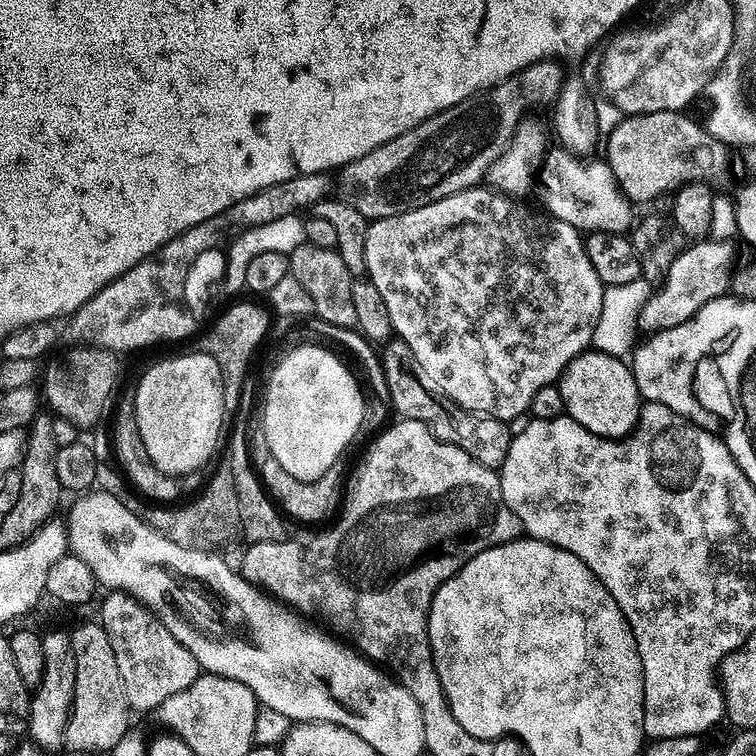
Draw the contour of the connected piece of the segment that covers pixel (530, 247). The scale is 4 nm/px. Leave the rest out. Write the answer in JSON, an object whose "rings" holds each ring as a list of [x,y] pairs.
{"rings":[[[469,186],[446,198],[438,198],[438,202],[430,202],[426,206],[418,206],[414,210],[394,214],[390,218],[371,221],[366,234],[366,250],[362,263],[368,271],[367,279],[382,294],[382,302],[386,302],[393,333],[400,338],[407,337],[408,319],[412,316],[413,322],[416,323],[412,328],[413,336],[410,336],[412,359],[424,383],[465,412],[487,414],[499,420],[516,422],[524,411],[527,413],[531,409],[535,392],[547,384],[556,384],[564,375],[564,367],[591,345],[588,328],[595,328],[598,318],[596,308],[602,308],[606,286],[600,281],[598,274],[594,274],[594,266],[590,266],[590,258],[584,249],[585,237],[580,230],[543,211],[531,212],[526,205],[516,201],[519,199],[503,191],[480,187],[484,186]]]}

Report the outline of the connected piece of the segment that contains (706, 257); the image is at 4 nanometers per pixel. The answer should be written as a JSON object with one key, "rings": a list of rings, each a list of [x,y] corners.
{"rings":[[[704,238],[699,242],[689,243],[684,252],[678,254],[674,266],[670,266],[668,277],[658,290],[659,294],[661,292],[666,298],[675,292],[678,295],[677,304],[672,300],[664,304],[664,300],[659,294],[653,294],[639,312],[638,320],[640,324],[644,323],[648,330],[652,330],[669,318],[677,318],[678,322],[690,320],[694,314],[698,314],[698,310],[702,306],[706,306],[706,302],[717,300],[719,296],[725,295],[729,291],[734,271],[732,259],[735,258],[736,252],[726,241],[712,239]]]}

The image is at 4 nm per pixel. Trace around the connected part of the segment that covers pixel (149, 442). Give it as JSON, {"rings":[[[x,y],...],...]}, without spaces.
{"rings":[[[203,350],[172,356],[152,364],[140,376],[140,385],[134,391],[134,411],[142,446],[155,468],[168,478],[184,478],[187,472],[196,472],[212,455],[217,455],[222,444],[220,431],[224,428],[224,375],[218,362]]]}

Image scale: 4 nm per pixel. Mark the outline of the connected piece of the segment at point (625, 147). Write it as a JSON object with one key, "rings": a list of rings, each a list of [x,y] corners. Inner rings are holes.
{"rings":[[[647,112],[637,116],[625,115],[623,120],[606,136],[608,142],[608,154],[606,161],[612,167],[614,178],[620,186],[621,191],[628,200],[637,205],[644,204],[647,200],[656,200],[659,196],[675,193],[685,184],[697,182],[716,186],[719,180],[728,176],[728,145],[718,142],[718,138],[710,135],[707,127],[696,120],[691,120],[684,112]]]}

